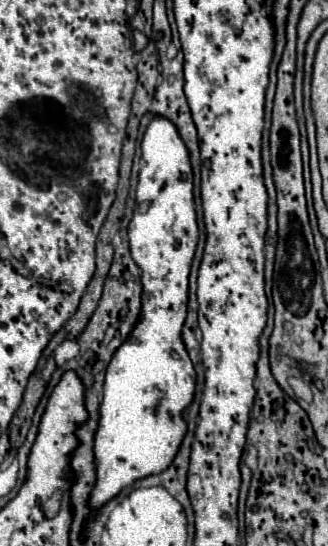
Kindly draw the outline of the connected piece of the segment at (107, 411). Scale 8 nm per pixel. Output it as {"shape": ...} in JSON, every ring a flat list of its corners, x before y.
{"shape":[[153,118,143,134,141,150,145,164,139,172,137,208,127,228,131,256,141,270,141,316,133,326,129,338,115,350,105,372,103,400,99,406,99,426,93,444,93,454,97,458,97,482,93,486,93,494,89,494,89,510,93,510,93,516,97,516,101,506,105,506,135,480,147,478,151,474,161,474,169,468,187,432,183,410,191,404,195,394,195,368,181,340,181,328,187,314,187,276,199,240,193,204,193,170,187,146,177,134,177,128,167,118]]}

